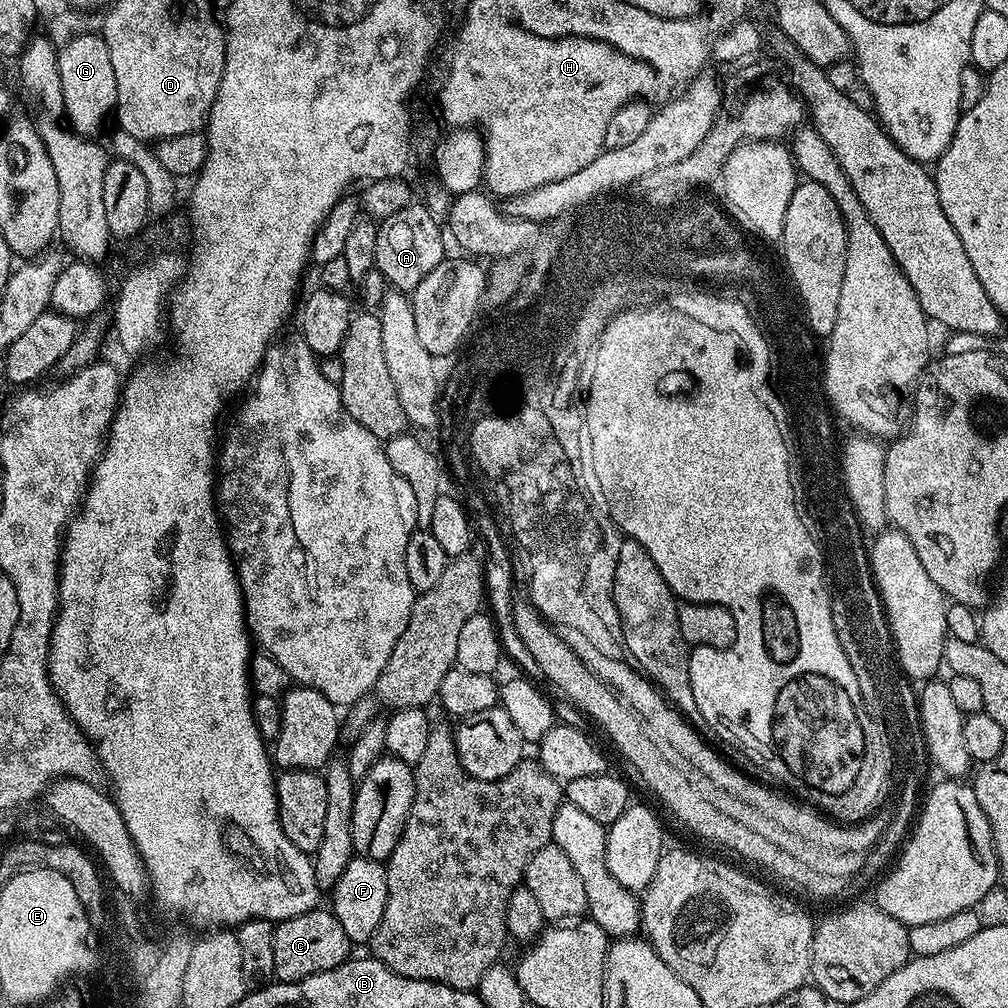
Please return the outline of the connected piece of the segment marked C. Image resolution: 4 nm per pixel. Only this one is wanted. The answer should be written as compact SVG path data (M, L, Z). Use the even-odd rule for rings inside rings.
M317 906L310 912L303 912L289 920L281 920L273 927L274 976L277 981L294 984L310 978L319 972L334 970L349 959L350 942L342 922L330 910Z

